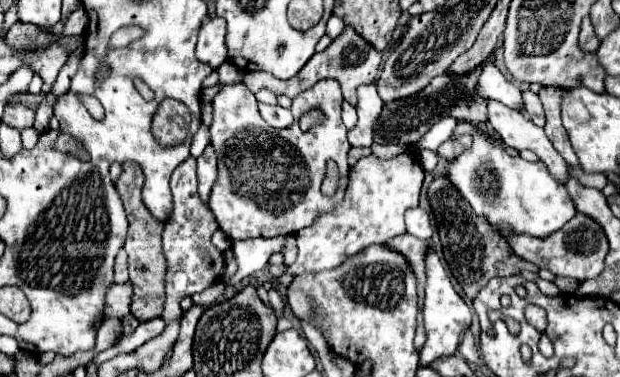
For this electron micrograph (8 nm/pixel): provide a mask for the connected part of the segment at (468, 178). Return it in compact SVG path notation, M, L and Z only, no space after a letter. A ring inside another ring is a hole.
M474 134L474 144L448 164L446 174L470 202L474 212L488 218L498 232L508 228L528 236L546 238L576 214L564 184L552 178L542 160L528 162L520 156L514 158L504 148L490 146L486 134Z

